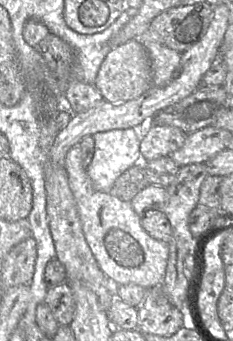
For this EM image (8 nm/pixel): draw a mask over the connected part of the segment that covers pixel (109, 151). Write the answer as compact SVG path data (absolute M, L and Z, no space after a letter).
M137 128L114 129L93 135L95 149L86 172L95 189L110 192L115 180L141 162L141 132Z

